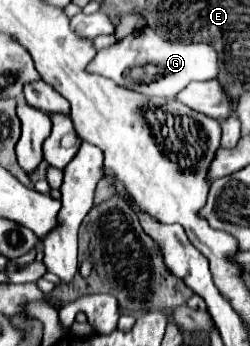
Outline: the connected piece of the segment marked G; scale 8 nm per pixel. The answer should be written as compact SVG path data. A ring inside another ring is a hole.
M140 29L132 35L126 35L124 39L112 43L110 47L96 53L94 63L90 63L86 69L92 73L98 73L102 77L112 79L116 85L122 85L126 89L134 89L142 95L160 95L160 97L174 97L182 87L186 87L190 81L208 81L214 79L220 71L218 55L212 45L208 43L182 43L182 41L168 41L160 33L152 29ZM154 65L154 71L148 79L140 79L140 75L128 75L130 69Z

